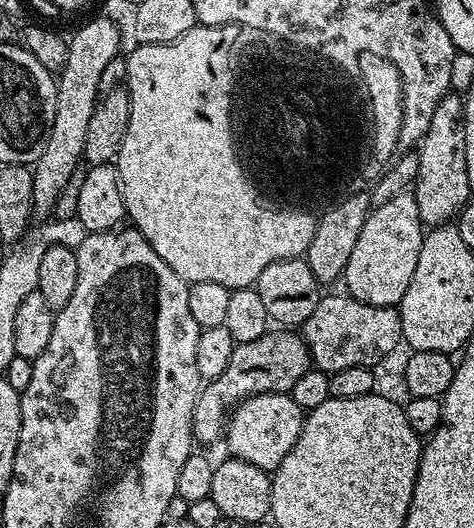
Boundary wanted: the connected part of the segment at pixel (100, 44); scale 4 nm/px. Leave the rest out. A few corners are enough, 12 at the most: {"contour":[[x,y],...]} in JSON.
{"contour":[[107,18],[70,35],[53,124],[33,163],[50,215],[84,161],[101,72],[121,54]]}

